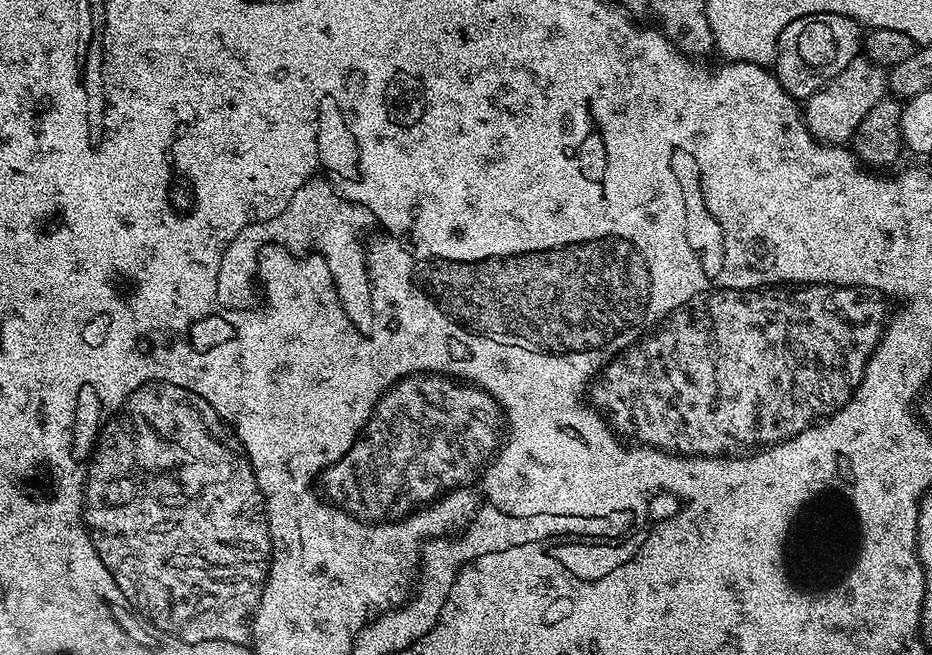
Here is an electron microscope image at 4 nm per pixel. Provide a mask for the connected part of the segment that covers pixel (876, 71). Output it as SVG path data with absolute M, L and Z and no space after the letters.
M861 54L855 56L826 86L822 86L814 95L803 101L802 111L808 130L818 140L825 144L844 146L852 139L858 130L858 122L870 114L870 109L880 100L885 99L888 92L888 74L880 65Z

